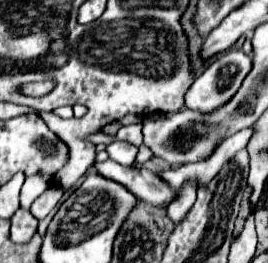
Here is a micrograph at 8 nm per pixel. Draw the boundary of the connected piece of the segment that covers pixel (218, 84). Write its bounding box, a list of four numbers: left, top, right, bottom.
[186,51,250,111]

